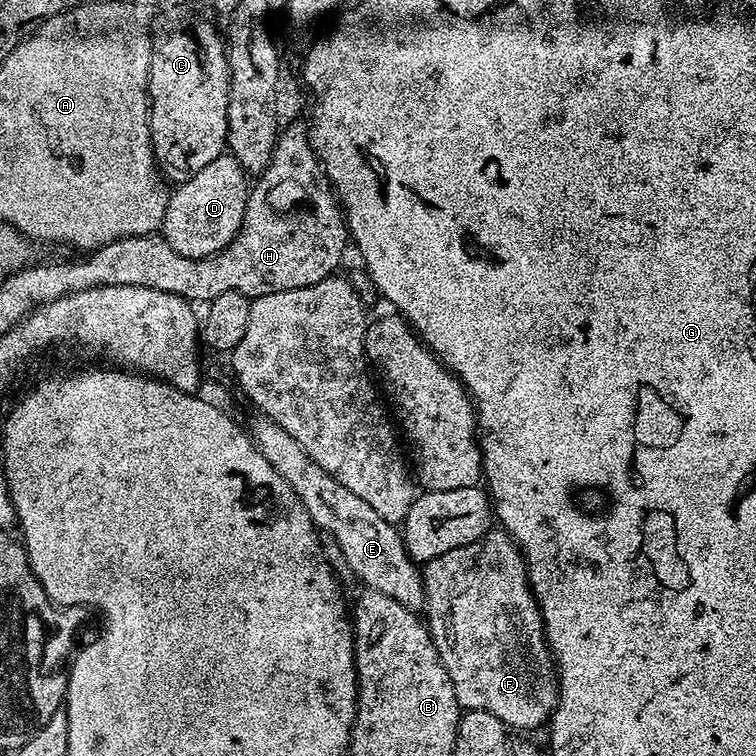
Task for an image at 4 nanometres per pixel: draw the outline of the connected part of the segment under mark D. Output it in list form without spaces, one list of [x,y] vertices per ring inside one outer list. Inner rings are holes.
[[[225,154],[173,188],[176,189],[171,189],[162,225],[164,240],[170,242],[178,254],[195,260],[221,252],[238,234],[246,214],[250,180],[244,167],[233,156]]]

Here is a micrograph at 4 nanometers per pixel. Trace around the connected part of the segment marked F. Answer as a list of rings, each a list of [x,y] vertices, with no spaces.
[[[503,530],[490,531],[482,538],[478,538],[478,542],[458,546],[458,550],[450,550],[438,558],[427,561],[423,565],[422,575],[424,578],[424,607],[422,612],[426,617],[428,632],[432,635],[432,641],[438,650],[442,666],[446,666],[446,674],[450,674],[450,682],[454,686],[454,694],[458,698],[461,709],[469,712],[485,711],[494,714],[494,718],[498,718],[512,730],[540,727],[543,729],[549,723],[551,714],[558,703],[558,696],[554,691],[554,661],[548,647],[548,637],[544,634],[544,619],[540,613],[540,607],[532,592],[532,587],[528,585],[528,564],[524,561],[524,554],[515,540]]]

